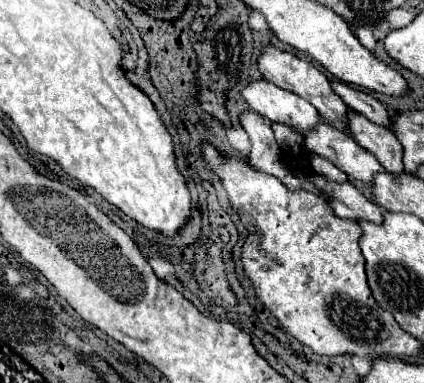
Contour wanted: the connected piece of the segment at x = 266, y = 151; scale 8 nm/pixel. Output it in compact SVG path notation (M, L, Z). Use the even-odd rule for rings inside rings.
M251 108L243 110L239 116L241 126L249 134L251 140L251 150L249 150L249 164L255 166L261 172L267 172L275 178L279 178L289 190L299 190L301 184L293 174L281 164L281 148L275 142L273 130L267 126L265 118Z

